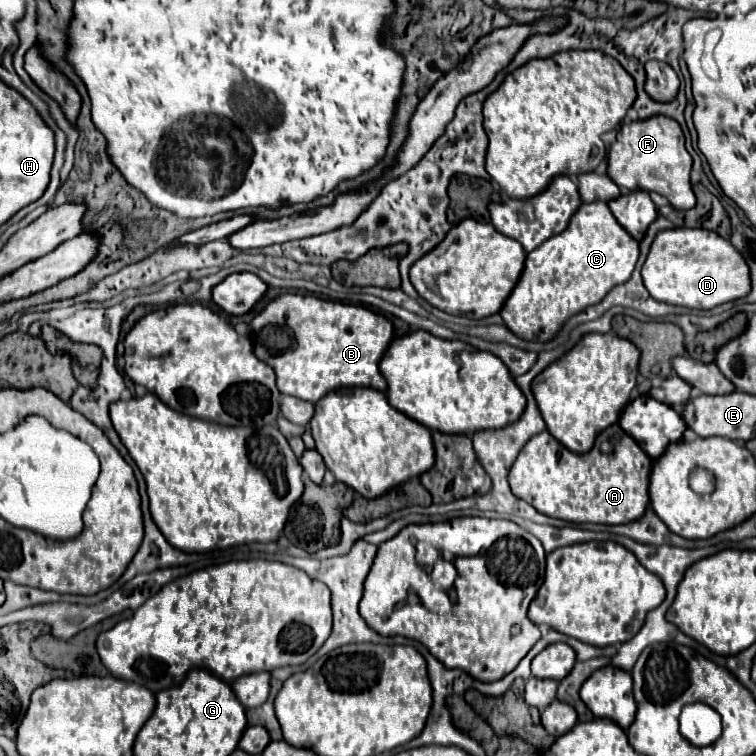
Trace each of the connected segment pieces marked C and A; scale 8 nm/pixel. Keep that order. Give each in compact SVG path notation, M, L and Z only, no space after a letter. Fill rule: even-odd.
M602 201L584 203L572 215L566 231L528 253L522 277L500 315L506 327L518 337L546 343L556 337L572 315L598 305L612 287L626 283L638 257L638 241L614 219L608 205Z
M618 425L604 431L604 437L614 445L612 453L602 453L596 443L588 453L572 453L558 443L548 431L534 435L518 455L510 469L508 481L516 497L524 499L540 513L570 523L602 523L624 525L642 519L650 505L648 485L652 459L622 433ZM620 433L620 439L616 439Z

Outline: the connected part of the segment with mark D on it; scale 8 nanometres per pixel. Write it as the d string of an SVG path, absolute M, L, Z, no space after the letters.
M668 229L656 235L642 279L650 295L662 303L688 309L714 309L750 293L750 269L728 239L702 229Z

